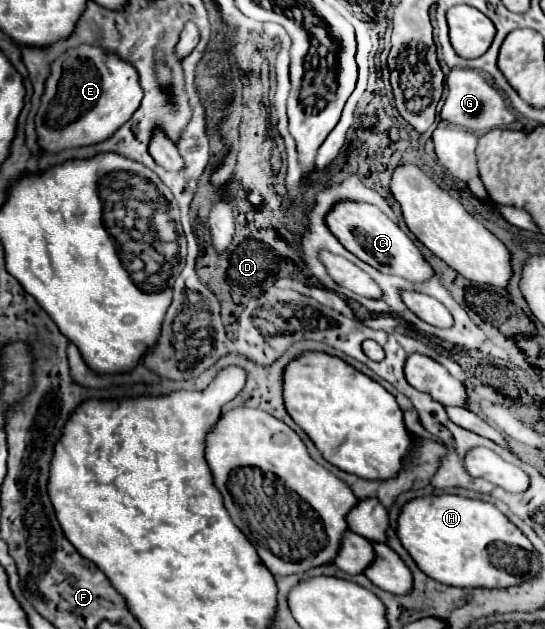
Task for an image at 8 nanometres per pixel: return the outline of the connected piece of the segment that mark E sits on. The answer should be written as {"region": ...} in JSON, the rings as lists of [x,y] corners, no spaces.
{"region":[[[81,45],[79,49],[61,55],[51,65],[51,75],[45,83],[45,95],[41,97],[41,107],[35,115],[39,147],[47,153],[61,153],[67,147],[87,147],[107,141],[123,123],[127,123],[127,119],[131,119],[141,97],[143,91],[133,65],[115,55],[103,53],[99,47]]]}

